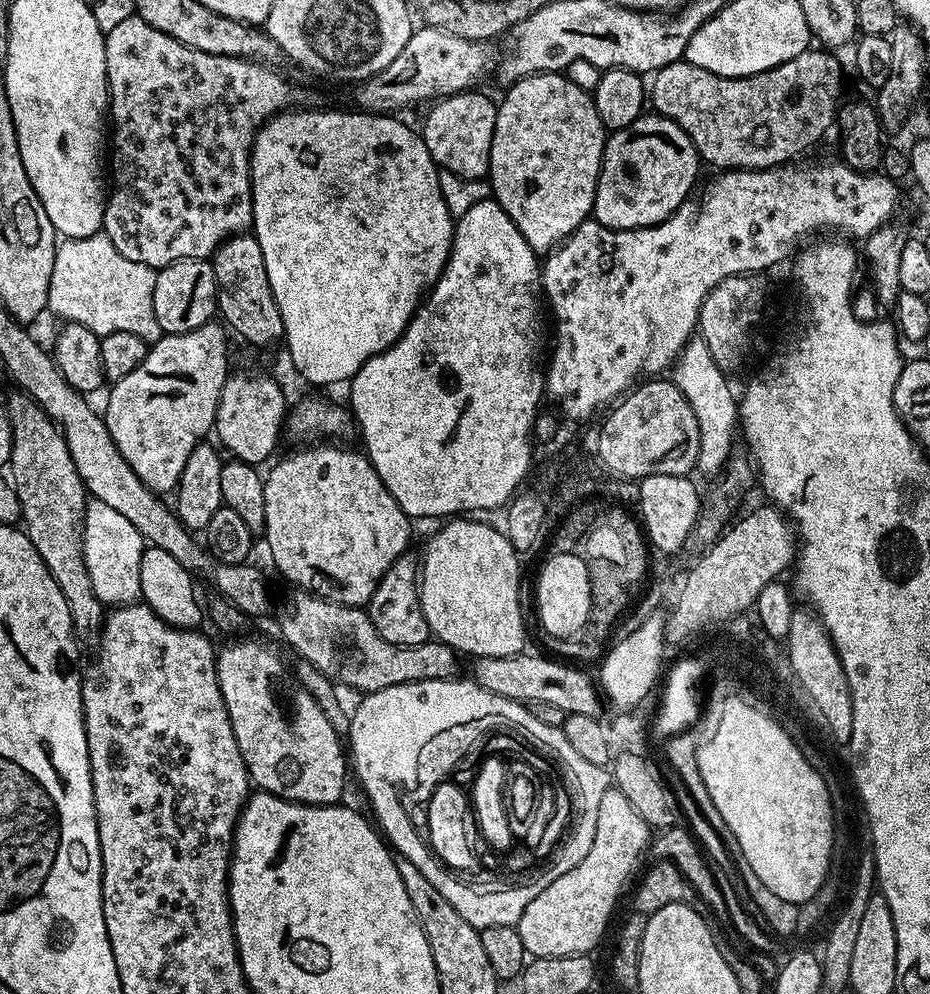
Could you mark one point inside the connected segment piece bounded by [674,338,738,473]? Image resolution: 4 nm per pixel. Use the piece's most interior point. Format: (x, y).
(702, 382)

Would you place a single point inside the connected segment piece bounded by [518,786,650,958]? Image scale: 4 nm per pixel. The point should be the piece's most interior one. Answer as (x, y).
(569, 917)

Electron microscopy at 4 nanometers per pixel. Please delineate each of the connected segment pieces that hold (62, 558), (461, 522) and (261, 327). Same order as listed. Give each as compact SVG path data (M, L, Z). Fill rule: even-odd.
M13 391L13 396L6 401L8 417L12 423L12 459L10 461L11 483L16 496L20 499L20 514L23 531L28 533L34 550L42 558L42 562L50 570L54 582L66 598L70 606L73 629L81 641L95 641L100 636L106 619L105 605L94 594L94 582L90 582L90 570L84 557L84 510L88 507L89 494L78 470L74 466L74 458L70 458L68 443L64 440L63 431L55 420L32 399L26 392Z
M452 518L447 521L445 528L440 528L428 540L424 548L424 564L418 568L418 587L420 590L420 605L422 614L428 622L429 633L443 644L449 644L457 653L469 652L469 657L478 656L515 656L523 653L524 648L524 612L520 609L520 561L521 557L512 548L505 533L498 527L491 528L488 524L479 524L476 518Z
M255 235L231 236L216 249L210 263L216 279L218 312L221 317L224 315L223 323L256 348L264 348L275 340L283 341L282 314L274 302L270 278L266 278L266 258L262 258L262 246L258 246Z

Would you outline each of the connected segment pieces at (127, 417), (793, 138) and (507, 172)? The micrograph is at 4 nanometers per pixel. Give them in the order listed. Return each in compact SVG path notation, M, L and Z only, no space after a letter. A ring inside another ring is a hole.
M215 319L207 320L205 324L198 326L198 330L161 335L160 339L149 347L138 370L130 370L126 378L115 381L109 387L112 389L108 392L108 405L102 408L106 430L110 430L114 446L118 446L122 458L130 462L134 474L138 474L144 485L157 494L171 493L175 489L180 482L186 460L190 458L190 452L207 437L204 436L207 432L209 435L213 431L218 398L230 375L228 336L230 337L229 329Z
M809 50L798 54L798 58L790 58L790 62L782 62L777 68L771 68L765 72L759 72L753 76L719 76L710 70L706 70L699 63L688 64L687 59L676 60L670 66L660 68L654 73L650 80L650 104L652 104L657 113L672 120L675 124L684 131L687 136L692 139L693 146L705 165L713 164L716 170L755 170L757 168L774 168L777 166L787 165L789 162L795 161L796 156L803 148L808 148L811 144L816 144L824 136L824 131L827 130L838 116L838 105L841 103L842 95L840 96L840 64L835 60L835 55L829 54L827 51Z
M537 72L507 89L496 109L488 176L492 196L510 214L514 226L538 254L557 248L583 220L592 216L600 164L604 160L606 129L598 118L595 99L558 72Z

